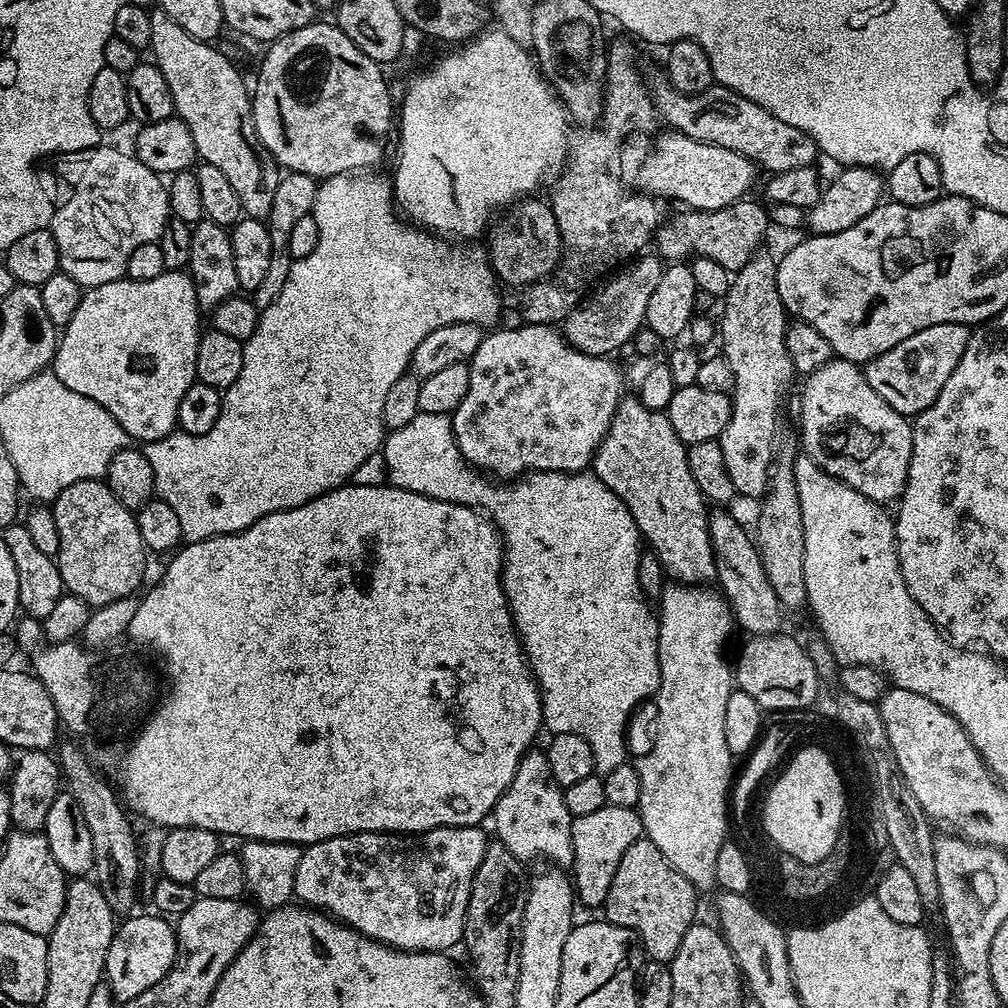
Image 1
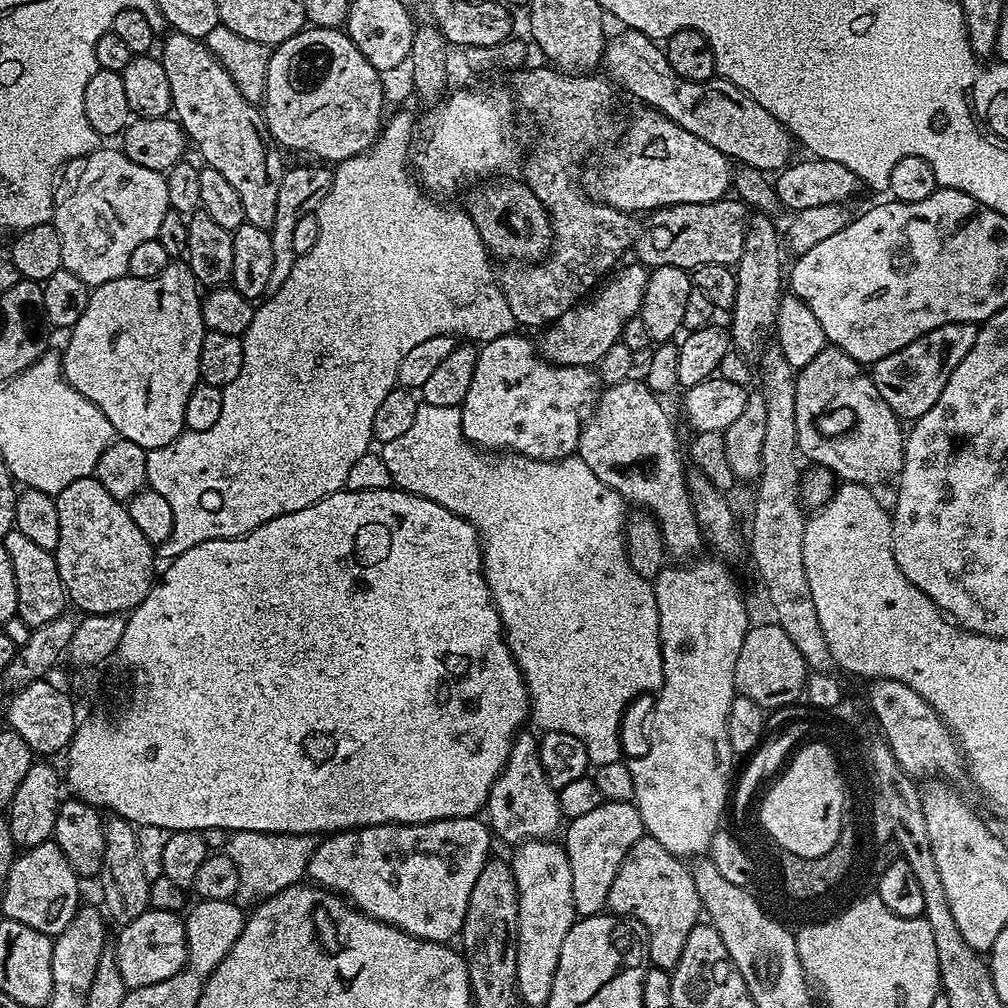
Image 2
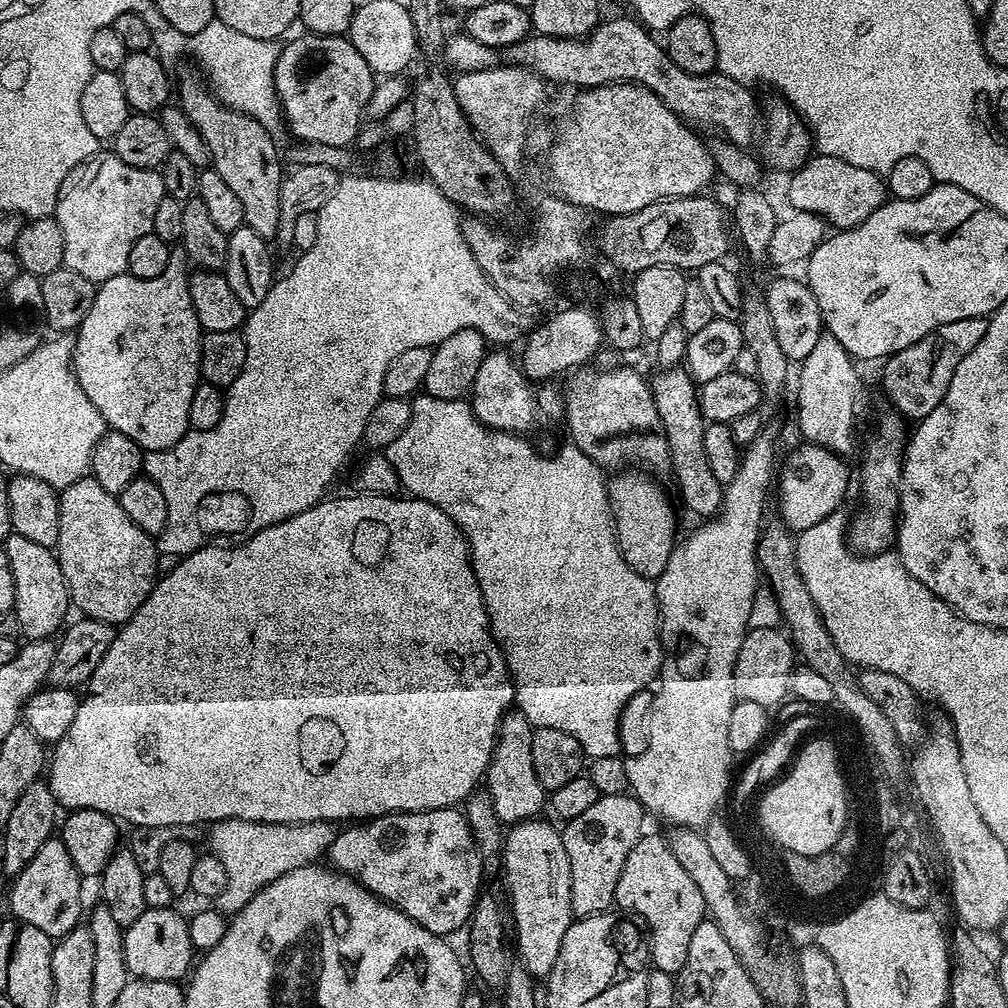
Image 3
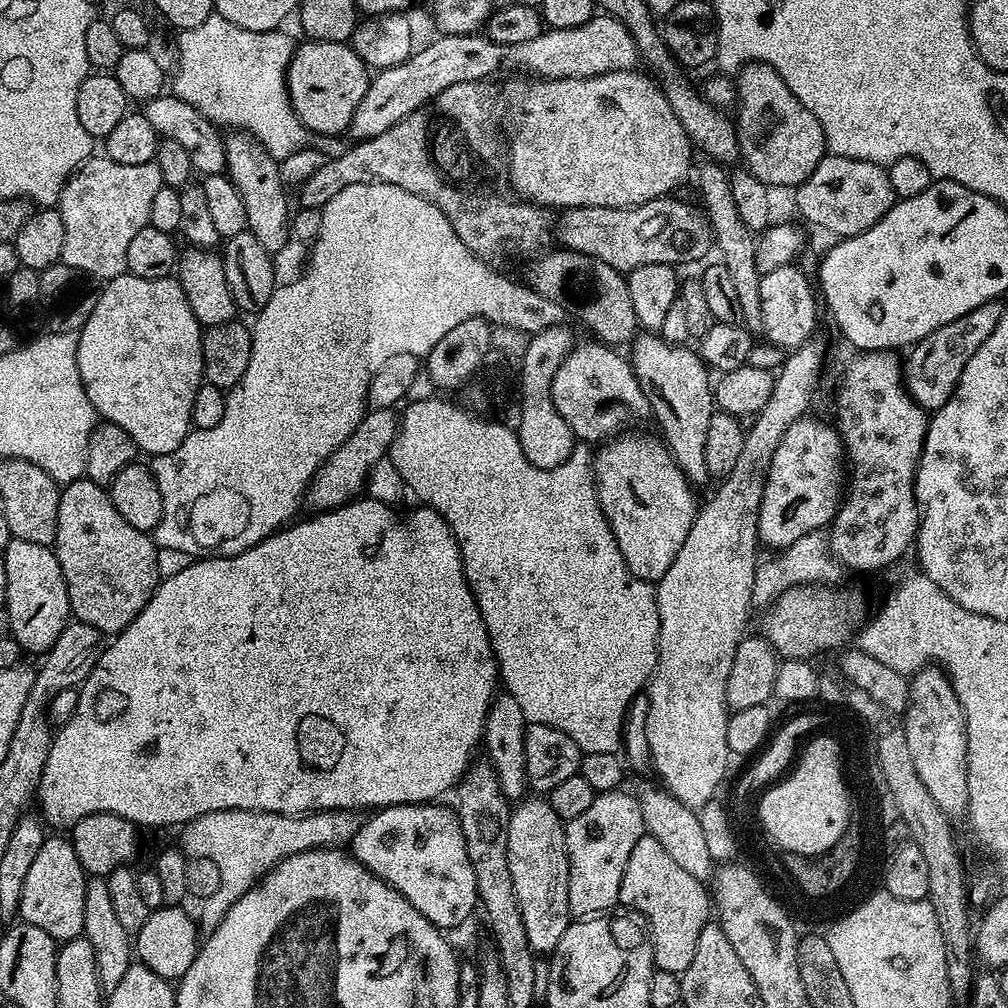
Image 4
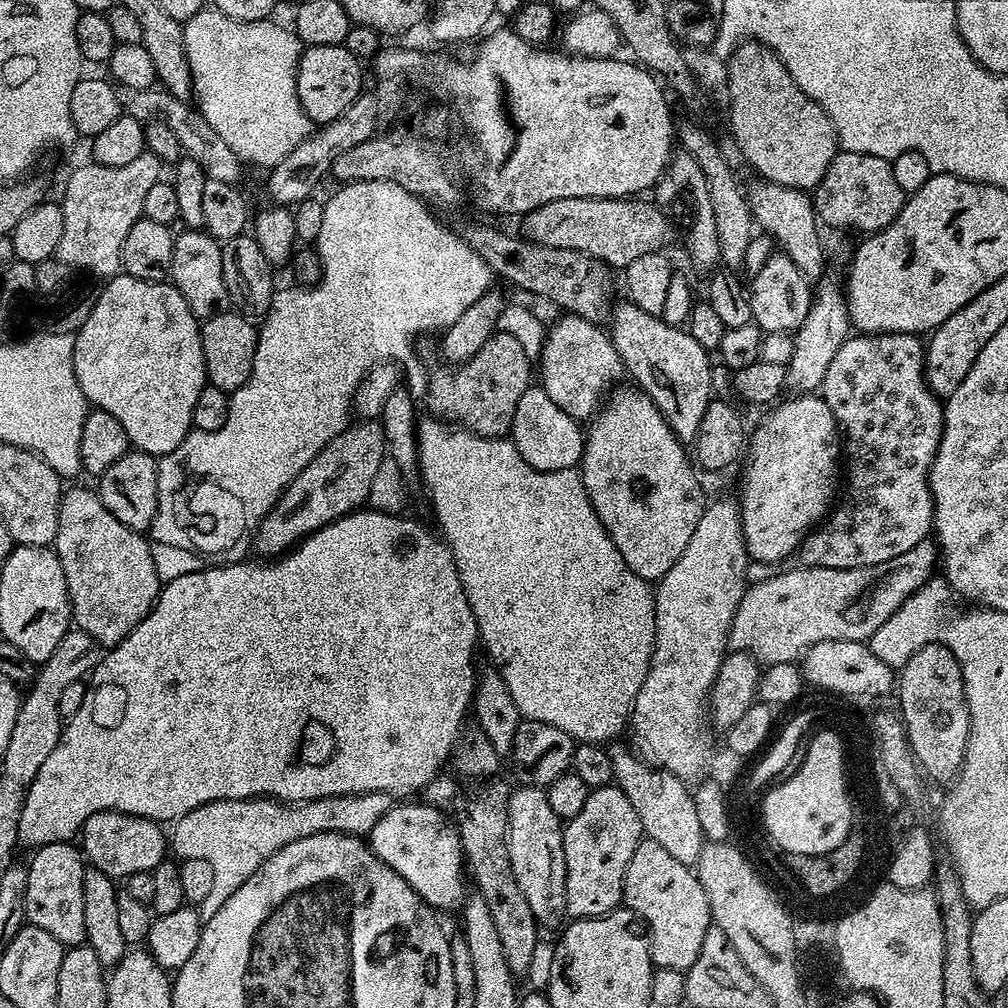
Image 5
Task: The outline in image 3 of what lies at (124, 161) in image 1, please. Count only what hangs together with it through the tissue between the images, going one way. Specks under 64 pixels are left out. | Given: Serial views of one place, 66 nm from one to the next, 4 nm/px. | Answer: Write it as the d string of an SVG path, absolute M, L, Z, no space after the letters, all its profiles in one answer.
M97 154L80 165L77 171L68 175L64 181L56 211L54 213L58 226L62 226L62 246L64 247L64 267L82 274L82 278L99 286L110 278L125 275L130 262L130 249L134 242L146 233L153 231L154 214L158 204L166 195L164 178L159 171L138 166L126 166L122 158L115 154Z

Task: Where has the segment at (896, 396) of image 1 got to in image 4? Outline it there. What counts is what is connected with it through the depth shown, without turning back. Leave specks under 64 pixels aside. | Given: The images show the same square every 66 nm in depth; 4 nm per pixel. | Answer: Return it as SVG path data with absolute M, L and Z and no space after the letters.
M991 300L978 310L970 310L970 314L962 314L962 318L954 318L954 322L946 322L946 326L938 326L934 334L922 338L918 343L911 345L906 359L902 364L904 373L904 389L912 396L913 402L931 414L941 408L950 398L956 384L962 378L962 370L966 370L966 362L990 338L994 326L998 326L998 318L1002 318L1005 305L1000 300Z

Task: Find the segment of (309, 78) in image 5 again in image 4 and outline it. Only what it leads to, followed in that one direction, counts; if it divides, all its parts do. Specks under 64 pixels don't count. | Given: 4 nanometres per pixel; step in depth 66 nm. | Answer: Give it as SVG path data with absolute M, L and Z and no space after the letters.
M305 39L304 44L296 48L296 53L291 53L286 64L286 83L288 97L298 114L300 121L308 127L309 133L320 136L336 136L347 133L350 122L354 118L354 110L358 110L358 102L362 102L362 94L366 94L370 79L368 65L358 58L358 54L352 49L351 43L339 44L338 42L318 42Z

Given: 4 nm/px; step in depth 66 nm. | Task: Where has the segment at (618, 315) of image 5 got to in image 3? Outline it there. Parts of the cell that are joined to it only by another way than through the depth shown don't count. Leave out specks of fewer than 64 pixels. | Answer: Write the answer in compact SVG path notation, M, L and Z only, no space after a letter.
M680 366L666 368L657 373L656 377L651 377L650 387L654 406L658 406L658 418L666 434L670 472L676 475L680 500L699 518L711 518L720 511L724 485L718 482L718 478L714 478L706 459L706 421L700 407L698 385L692 375Z

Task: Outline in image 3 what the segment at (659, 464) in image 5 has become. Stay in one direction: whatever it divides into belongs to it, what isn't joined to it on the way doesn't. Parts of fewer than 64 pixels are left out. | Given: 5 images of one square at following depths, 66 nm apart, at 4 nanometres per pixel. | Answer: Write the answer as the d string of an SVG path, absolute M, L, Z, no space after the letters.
M624 470L613 476L616 477L608 480L608 501L612 507L612 521L616 524L616 541L620 543L628 565L647 580L655 581L662 570L666 570L666 562L670 562L677 539L676 512L672 509L672 500L656 481L659 479L643 471Z

